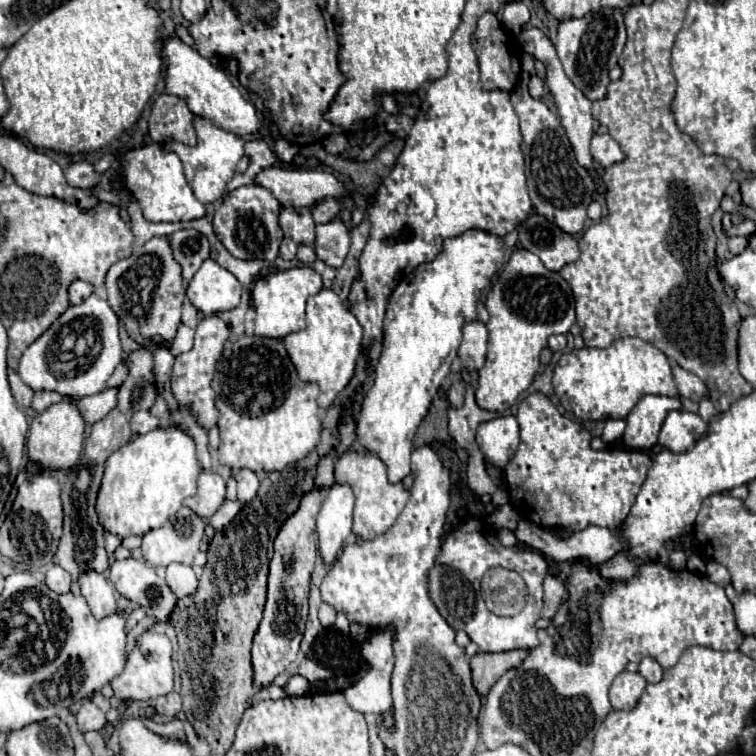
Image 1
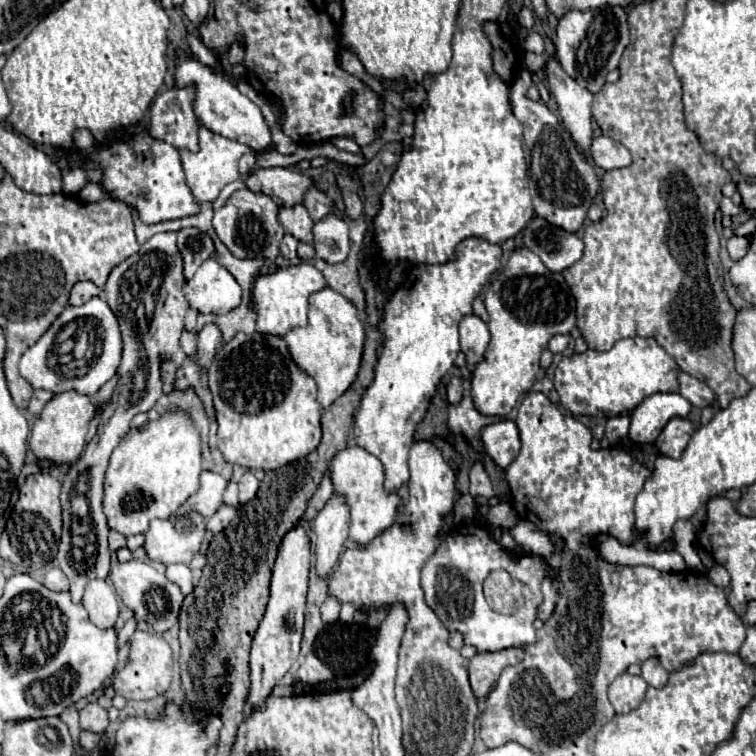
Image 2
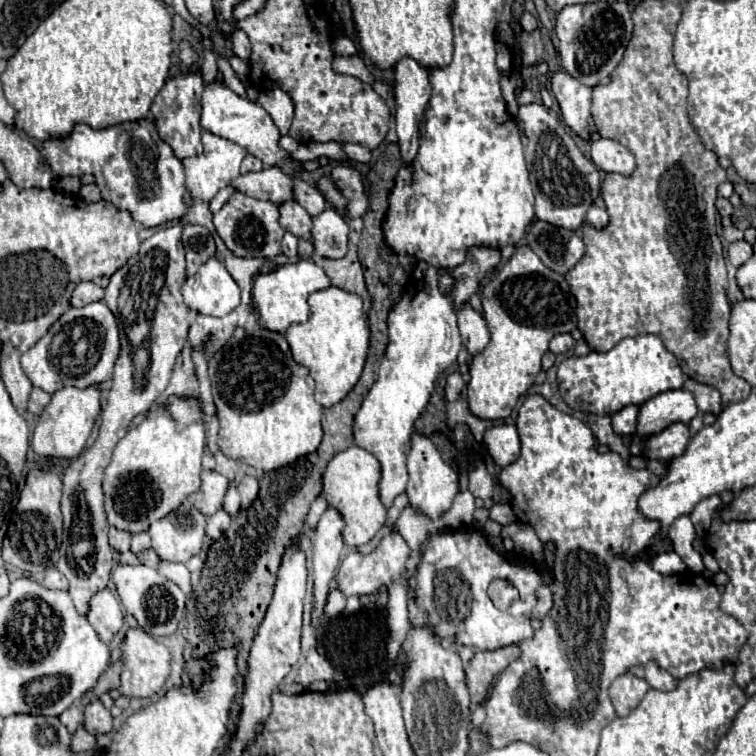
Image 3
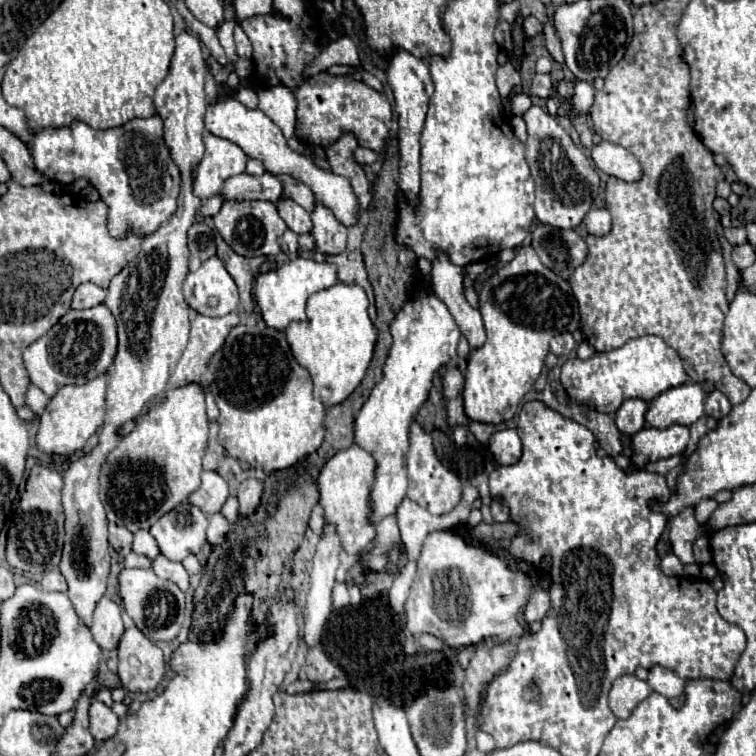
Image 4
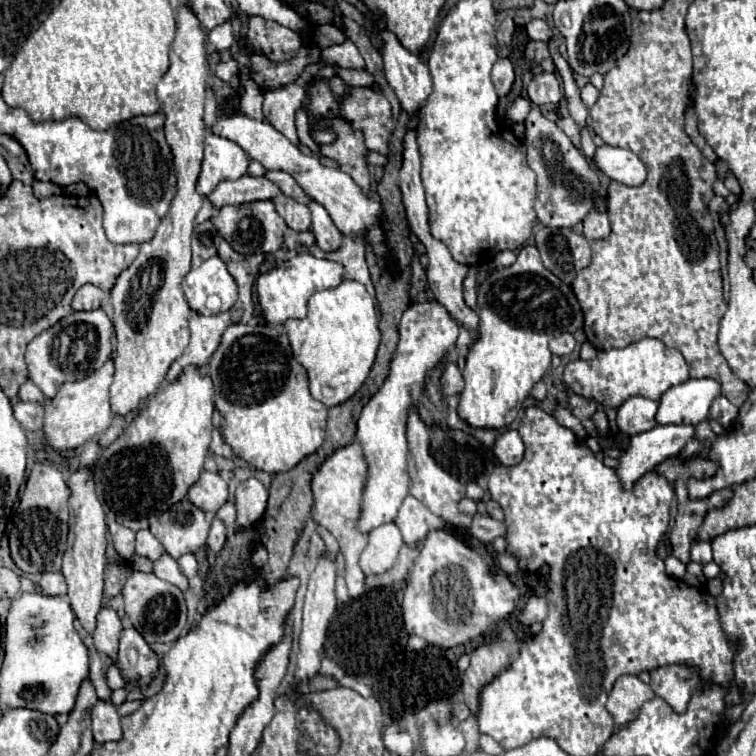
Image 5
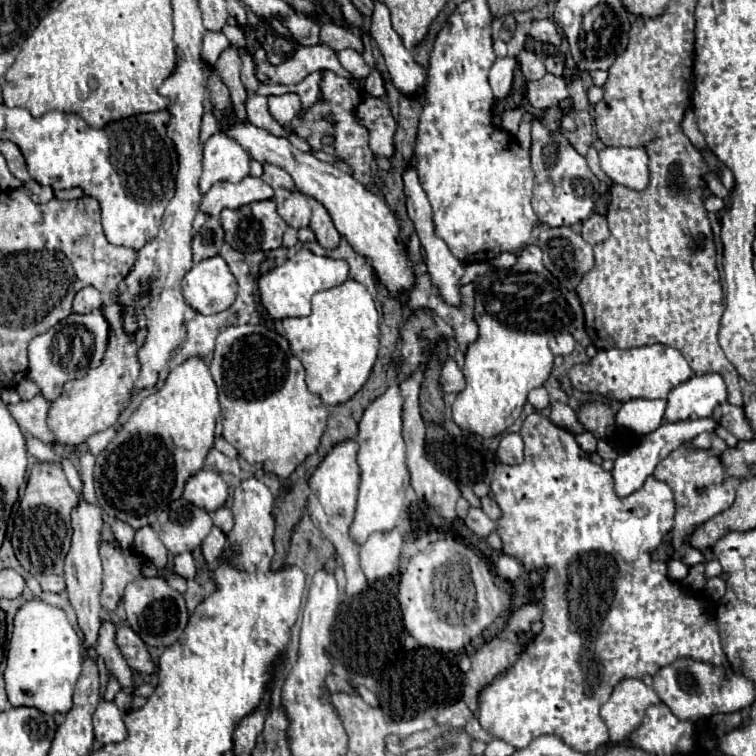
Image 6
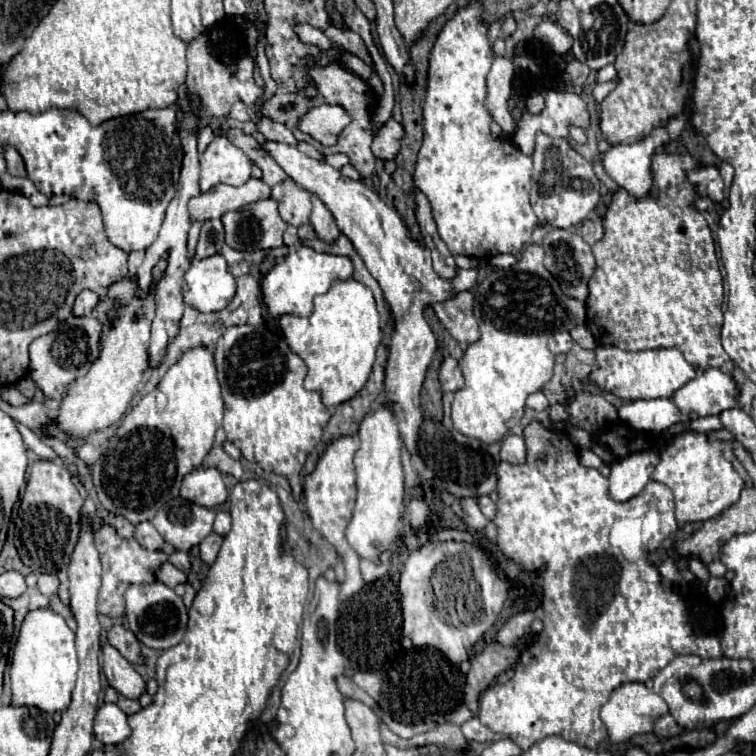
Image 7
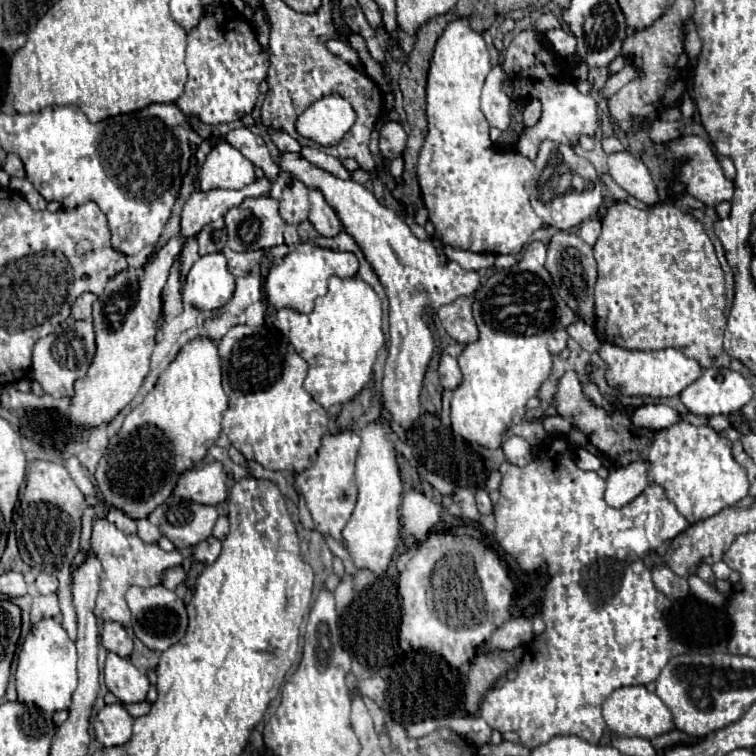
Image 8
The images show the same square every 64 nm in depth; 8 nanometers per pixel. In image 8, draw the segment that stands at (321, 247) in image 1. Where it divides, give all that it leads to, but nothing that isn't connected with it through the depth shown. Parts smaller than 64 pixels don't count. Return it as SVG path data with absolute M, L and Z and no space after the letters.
M316 188L310 190L310 216L308 220L322 236L336 236L342 230L342 222L336 216L334 208L326 202L324 194Z

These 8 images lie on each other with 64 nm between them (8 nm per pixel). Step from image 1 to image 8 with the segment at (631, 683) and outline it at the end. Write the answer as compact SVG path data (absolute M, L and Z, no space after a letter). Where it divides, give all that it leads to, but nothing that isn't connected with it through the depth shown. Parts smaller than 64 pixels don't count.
M626 686L614 690L602 706L602 716L608 728L618 736L640 736L646 740L654 740L674 730L674 720L670 710L654 692L648 692L646 686Z

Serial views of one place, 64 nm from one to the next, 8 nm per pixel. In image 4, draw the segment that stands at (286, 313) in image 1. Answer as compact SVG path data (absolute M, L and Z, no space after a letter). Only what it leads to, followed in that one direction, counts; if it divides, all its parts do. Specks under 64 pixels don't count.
M298 256L290 262L286 262L284 266L280 266L278 270L274 272L266 272L266 274L260 274L256 278L256 284L254 284L254 296L256 296L256 302L262 310L262 318L264 322L270 326L270 328L276 328L276 330L284 330L288 326L288 322L292 320L304 320L306 318L306 300L310 294L314 292L320 292L324 288L330 288L338 282L338 274L336 274L336 266L334 264L328 264L328 262L316 262L312 258L304 258L304 256Z

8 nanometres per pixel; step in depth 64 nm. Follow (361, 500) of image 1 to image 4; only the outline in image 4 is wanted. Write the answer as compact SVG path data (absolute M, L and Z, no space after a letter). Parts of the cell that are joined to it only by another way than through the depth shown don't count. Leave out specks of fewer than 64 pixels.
M352 444L346 450L336 452L320 470L320 476L316 480L318 492L320 492L320 506L324 510L324 522L336 526L336 532L342 540L342 548L350 556L358 556L374 538L374 530L368 524L370 514L370 486L374 480L374 458L360 448L358 444Z

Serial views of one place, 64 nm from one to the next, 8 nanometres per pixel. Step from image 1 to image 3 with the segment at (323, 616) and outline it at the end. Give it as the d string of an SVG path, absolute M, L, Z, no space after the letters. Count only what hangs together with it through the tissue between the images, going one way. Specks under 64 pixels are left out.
M332 588L326 604L326 616L338 616L344 608L346 608L346 596L338 588Z

